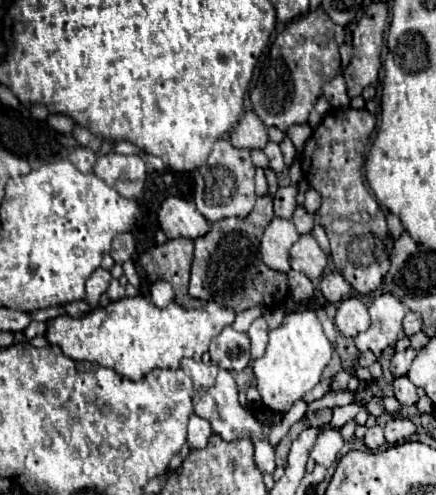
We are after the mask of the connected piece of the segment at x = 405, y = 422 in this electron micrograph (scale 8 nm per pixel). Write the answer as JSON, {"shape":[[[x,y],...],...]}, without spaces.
{"shape":[[[394,418],[384,426],[384,436],[390,446],[410,440],[412,434],[416,434],[416,426],[408,418]]]}

